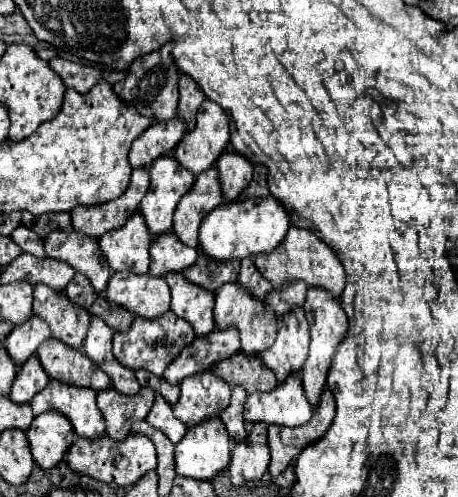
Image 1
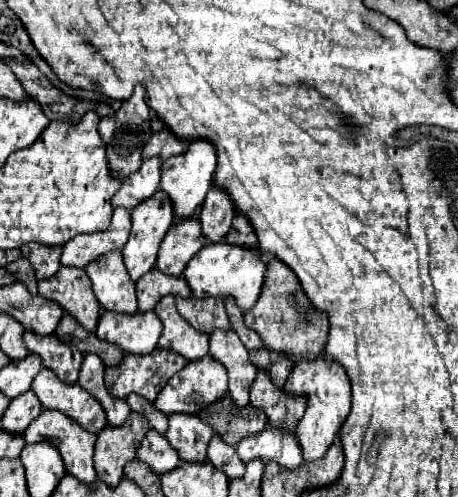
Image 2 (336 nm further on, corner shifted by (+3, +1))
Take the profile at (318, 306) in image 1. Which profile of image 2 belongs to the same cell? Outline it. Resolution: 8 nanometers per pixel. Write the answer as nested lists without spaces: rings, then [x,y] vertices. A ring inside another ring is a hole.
[[[321,353],[313,361],[301,359],[299,363],[295,363],[285,385],[287,385],[287,391],[291,391],[293,395],[301,393],[307,397],[305,415],[301,417],[301,421],[297,423],[297,429],[295,429],[299,443],[301,443],[301,449],[303,449],[303,459],[305,461],[321,459],[321,455],[325,455],[329,443],[333,443],[335,435],[339,433],[341,423],[349,415],[349,407],[351,407],[349,377],[339,363],[325,359],[325,355]]]

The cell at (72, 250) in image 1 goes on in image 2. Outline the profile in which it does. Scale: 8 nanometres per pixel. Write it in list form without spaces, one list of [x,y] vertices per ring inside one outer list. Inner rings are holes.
[[[61,267],[53,277],[39,281],[39,295],[57,301],[87,331],[95,331],[101,305],[85,269]]]

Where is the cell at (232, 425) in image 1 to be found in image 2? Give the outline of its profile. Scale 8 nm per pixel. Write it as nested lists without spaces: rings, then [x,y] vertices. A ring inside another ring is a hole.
[[[213,435],[207,451],[207,459],[213,463],[213,467],[225,471],[229,479],[237,479],[245,475],[245,463],[241,463],[237,449],[229,443],[225,443],[219,435]]]

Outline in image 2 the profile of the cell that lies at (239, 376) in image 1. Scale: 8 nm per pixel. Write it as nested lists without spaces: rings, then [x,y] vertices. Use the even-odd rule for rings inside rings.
[[[229,393],[215,403],[209,403],[209,407],[205,407],[199,417],[205,419],[229,445],[237,445],[239,439],[243,439],[245,435],[255,435],[267,425],[265,413],[251,405],[237,407]]]

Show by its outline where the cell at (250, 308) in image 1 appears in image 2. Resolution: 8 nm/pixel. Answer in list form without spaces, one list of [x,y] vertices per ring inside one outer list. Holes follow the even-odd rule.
[[[215,329],[209,337],[209,355],[225,365],[229,373],[229,393],[237,405],[249,403],[249,389],[257,375],[257,367],[249,359],[247,347],[233,329]]]

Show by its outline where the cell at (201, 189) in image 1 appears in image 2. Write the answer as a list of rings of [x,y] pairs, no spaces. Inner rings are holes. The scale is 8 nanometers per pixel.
[[[197,217],[177,219],[159,247],[157,269],[169,275],[181,275],[185,265],[201,247],[205,247],[205,243],[207,239],[201,231],[201,221]]]

